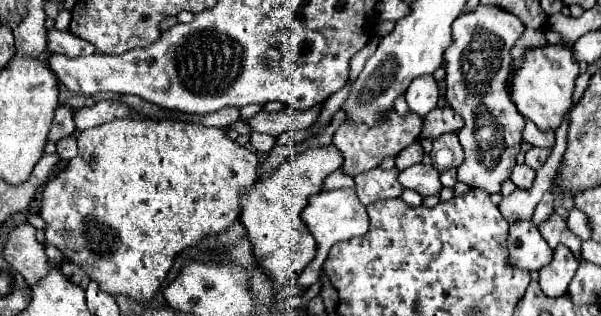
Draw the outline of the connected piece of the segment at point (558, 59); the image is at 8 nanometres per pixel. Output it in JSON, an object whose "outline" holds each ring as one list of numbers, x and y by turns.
{"outline":[[548,45,544,49,530,49,524,55,520,73,512,77,512,101,516,109,536,123,542,131,556,131,568,111,572,109,572,93,578,77,578,63,572,59,572,51,562,45]]}

